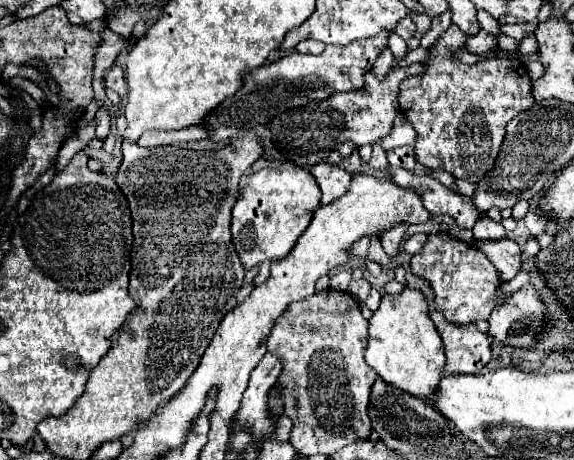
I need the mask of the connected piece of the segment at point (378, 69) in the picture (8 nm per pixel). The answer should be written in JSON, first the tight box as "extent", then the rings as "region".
{"extent":[371,49,393,77],"region":[[[385,49],[385,51],[383,51],[383,57],[375,59],[371,71],[373,71],[377,77],[385,77],[385,75],[391,71],[391,63],[393,63],[393,53],[391,53],[389,49]]]}

